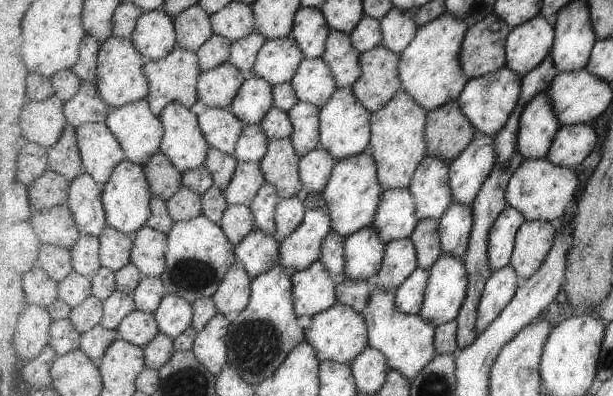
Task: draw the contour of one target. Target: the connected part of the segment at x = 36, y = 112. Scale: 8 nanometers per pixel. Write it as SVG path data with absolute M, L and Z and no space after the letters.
M56 95L44 102L29 100L20 109L16 120L22 126L23 141L53 148L68 125L64 106L65 101Z

